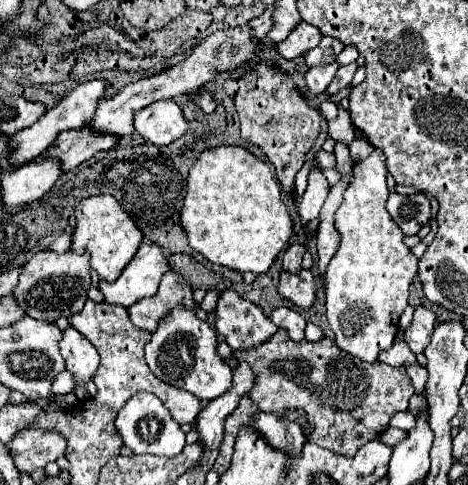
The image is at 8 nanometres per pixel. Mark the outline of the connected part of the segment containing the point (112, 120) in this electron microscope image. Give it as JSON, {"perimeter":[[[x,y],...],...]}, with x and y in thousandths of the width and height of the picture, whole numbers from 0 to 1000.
{"perimeter":[[[519,52],[519,56],[481,60],[481,64],[464,64],[464,68],[447,72],[438,85],[429,85],[417,97],[412,113],[404,122],[395,122],[391,130],[382,130],[340,155],[327,155],[318,163],[280,171],[237,204],[220,204],[207,221],[207,237],[190,249],[190,262],[199,262],[199,270],[220,270],[220,274],[250,278],[250,282],[280,278],[284,274],[284,229],[306,225],[344,204],[378,204],[387,196],[417,192],[447,167],[455,167],[468,151],[498,146],[515,134],[528,134],[553,109],[553,85],[541,80],[536,68],[541,68],[541,60],[532,52]]]}

